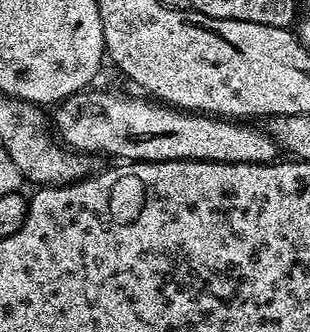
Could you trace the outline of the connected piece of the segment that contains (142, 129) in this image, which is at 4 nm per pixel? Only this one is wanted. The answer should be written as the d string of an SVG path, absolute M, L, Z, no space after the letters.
M86 89L76 95L68 95L56 104L51 123L66 147L90 157L114 155L117 161L140 161L142 163L169 163L172 159L196 159L203 163L272 163L278 158L277 143L260 126L228 117L203 115L183 111L148 98L136 99L133 95L116 95L113 91Z

